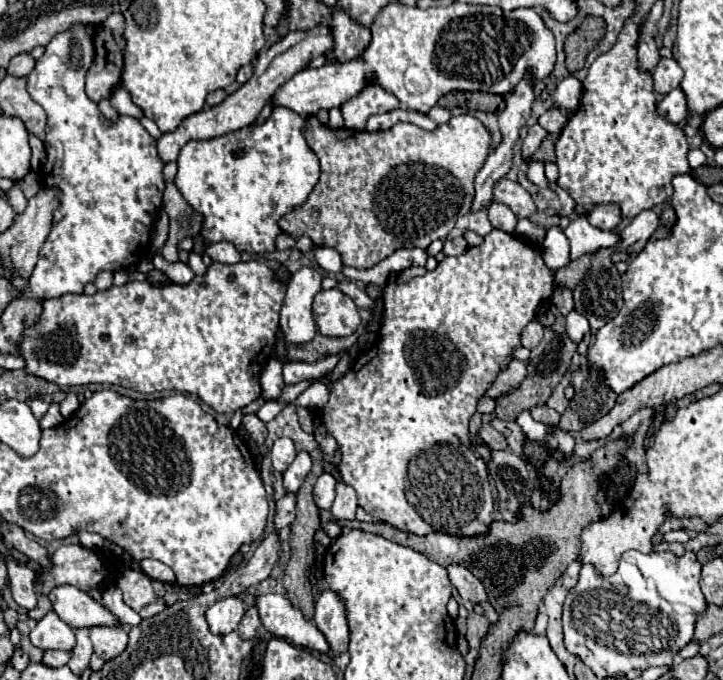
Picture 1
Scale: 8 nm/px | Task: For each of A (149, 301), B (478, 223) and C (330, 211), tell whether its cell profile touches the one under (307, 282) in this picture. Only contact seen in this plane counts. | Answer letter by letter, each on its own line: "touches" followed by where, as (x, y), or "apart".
A: touches (281, 306)
B: apart
C: apart

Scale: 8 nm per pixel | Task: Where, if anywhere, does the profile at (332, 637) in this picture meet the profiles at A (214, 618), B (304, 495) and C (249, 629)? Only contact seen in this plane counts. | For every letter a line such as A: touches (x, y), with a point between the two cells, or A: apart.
A: apart
B: touches (313, 608)
C: apart

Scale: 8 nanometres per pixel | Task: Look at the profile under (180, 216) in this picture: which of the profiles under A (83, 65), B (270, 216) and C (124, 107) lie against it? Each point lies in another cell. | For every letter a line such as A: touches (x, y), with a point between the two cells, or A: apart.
A: touches (162, 196)
B: touches (190, 206)
C: apart

